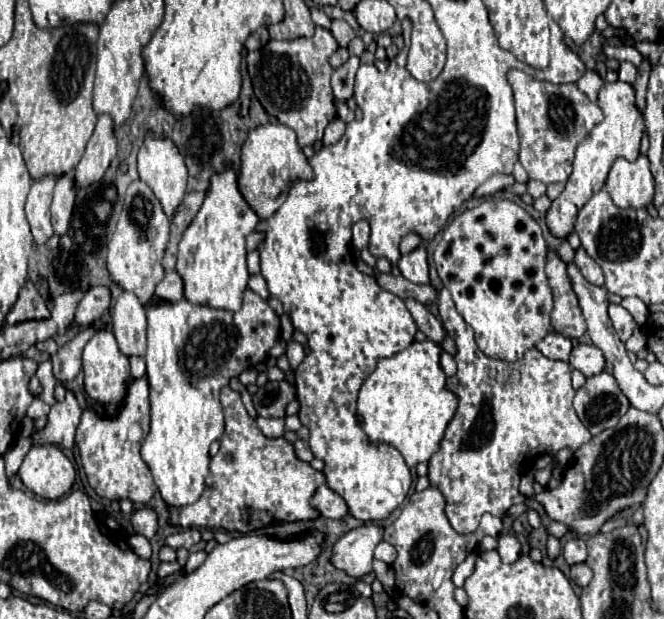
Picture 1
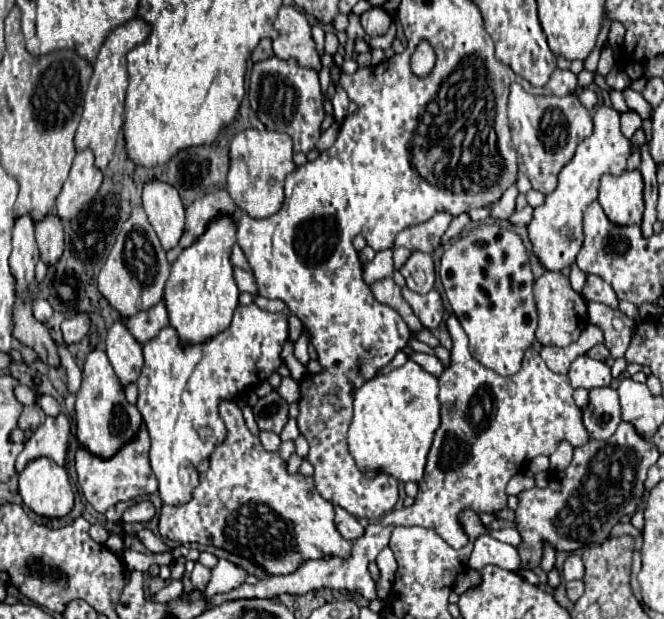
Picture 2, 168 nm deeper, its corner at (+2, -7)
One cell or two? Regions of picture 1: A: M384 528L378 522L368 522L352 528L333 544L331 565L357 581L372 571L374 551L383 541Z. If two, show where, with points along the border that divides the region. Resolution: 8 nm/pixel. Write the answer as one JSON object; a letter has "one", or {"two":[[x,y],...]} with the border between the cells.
{"A":"one"}

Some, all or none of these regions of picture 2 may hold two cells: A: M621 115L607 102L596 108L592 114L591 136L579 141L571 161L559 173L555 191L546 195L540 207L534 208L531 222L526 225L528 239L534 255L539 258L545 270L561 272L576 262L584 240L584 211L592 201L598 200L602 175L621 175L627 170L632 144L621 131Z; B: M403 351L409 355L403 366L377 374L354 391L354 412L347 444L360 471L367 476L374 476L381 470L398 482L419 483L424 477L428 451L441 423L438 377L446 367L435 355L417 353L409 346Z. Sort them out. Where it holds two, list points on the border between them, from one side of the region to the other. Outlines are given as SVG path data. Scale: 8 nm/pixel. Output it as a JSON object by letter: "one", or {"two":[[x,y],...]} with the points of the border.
{"A":"one","B":{"two":[[409,358],[418,362],[437,378]]}}

